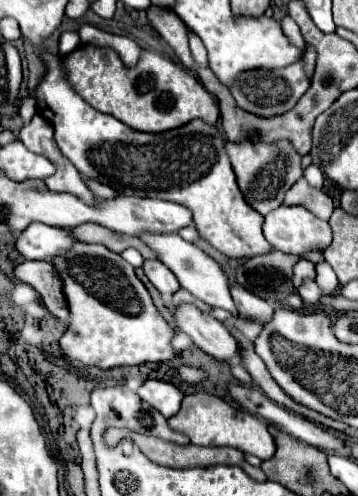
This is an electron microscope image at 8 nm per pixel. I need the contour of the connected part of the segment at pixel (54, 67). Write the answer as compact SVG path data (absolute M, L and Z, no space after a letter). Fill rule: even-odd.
M46 49L40 53L46 65L46 75L36 87L36 109L52 123L54 139L60 151L74 163L84 179L94 179L122 195L156 197L190 207L202 239L228 257L240 259L270 251L270 243L262 235L264 217L246 203L224 149L224 137L216 125L194 119L164 133L130 129L116 117L92 109L74 91L74 87L68 83L66 71L62 69L60 55L54 55Z

